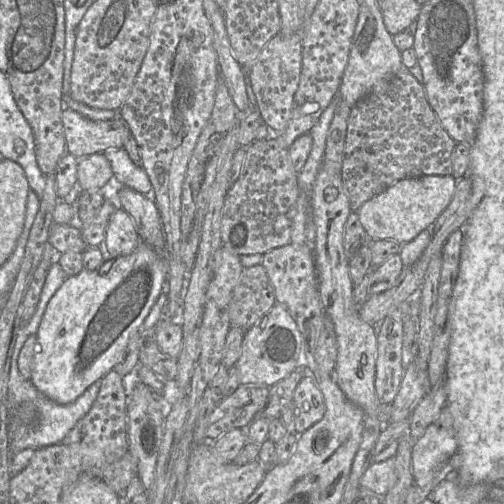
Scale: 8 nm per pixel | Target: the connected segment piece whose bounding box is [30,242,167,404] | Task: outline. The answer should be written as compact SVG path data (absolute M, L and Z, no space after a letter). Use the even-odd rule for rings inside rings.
M144 242L129 255L105 259L95 270L83 269L77 275L68 276L50 299L36 333L36 352L30 378L34 387L52 401L68 404L94 382L102 380L119 362L130 338L141 330L166 281L166 261Z

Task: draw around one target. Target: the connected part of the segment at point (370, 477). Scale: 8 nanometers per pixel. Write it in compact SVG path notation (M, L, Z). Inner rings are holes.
M394 457L383 462L373 462L360 480L360 489L379 497L386 495L396 484L397 475Z

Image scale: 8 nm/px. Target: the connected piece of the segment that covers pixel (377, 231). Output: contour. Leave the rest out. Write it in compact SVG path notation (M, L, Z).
M426 175L400 180L364 203L357 211L369 240L395 240L400 244L413 240L423 230L430 228L452 201L458 180L453 175Z

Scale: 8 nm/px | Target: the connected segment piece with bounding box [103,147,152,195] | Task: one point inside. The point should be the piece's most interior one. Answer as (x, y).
(126, 173)

